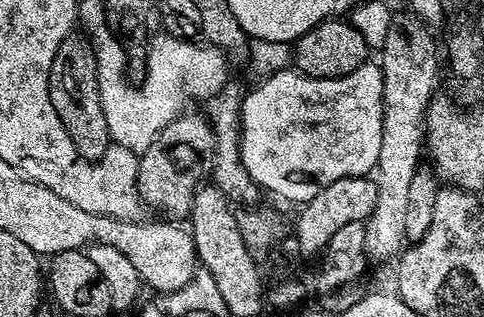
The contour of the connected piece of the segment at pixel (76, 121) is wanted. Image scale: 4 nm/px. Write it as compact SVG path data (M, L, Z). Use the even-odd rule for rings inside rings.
M72 31L61 47L57 47L57 55L53 55L53 67L49 67L49 103L53 103L57 119L61 119L69 139L73 139L73 147L77 147L87 161L98 161L113 144L109 123L105 123L105 111L101 107L93 47L82 32Z

